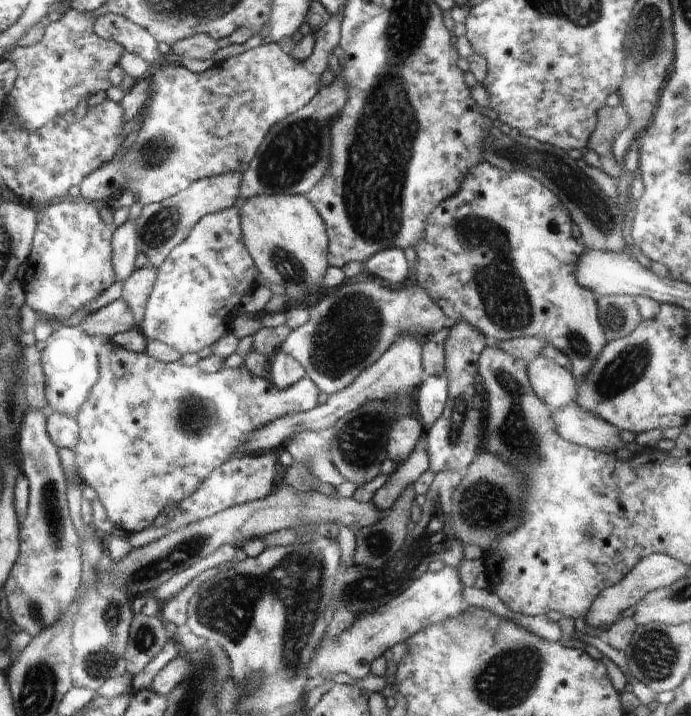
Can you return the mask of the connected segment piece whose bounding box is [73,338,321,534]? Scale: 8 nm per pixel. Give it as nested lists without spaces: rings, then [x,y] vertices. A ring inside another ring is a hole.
[[[100,338],[100,340],[102,340],[100,342],[100,354],[98,354],[100,378],[91,390],[88,400],[76,413],[75,419],[79,426],[79,441],[73,451],[75,452],[75,463],[78,467],[77,474],[82,480],[82,484],[89,484],[94,488],[96,498],[102,500],[102,506],[108,515],[108,520],[115,527],[121,528],[128,534],[140,532],[146,526],[150,526],[150,522],[154,522],[154,518],[164,510],[164,506],[176,506],[184,498],[192,496],[192,493],[212,470],[222,466],[222,464],[228,462],[232,457],[246,453],[246,443],[251,440],[257,430],[268,425],[274,419],[290,414],[306,412],[318,405],[318,396],[320,396],[321,390],[307,376],[302,377],[291,387],[285,388],[284,390],[275,390],[270,393],[268,390],[268,376],[254,376],[244,367],[225,368],[209,373],[200,370],[196,365],[186,366],[180,361],[163,363],[161,360],[147,355],[145,352],[135,353],[121,349],[111,341],[111,338]]]

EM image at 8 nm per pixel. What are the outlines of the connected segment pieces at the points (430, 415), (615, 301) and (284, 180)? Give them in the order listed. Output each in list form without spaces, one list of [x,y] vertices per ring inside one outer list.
[[[445,375],[428,377],[425,376],[418,388],[417,395],[414,396],[420,422],[426,427],[442,414],[448,396],[447,378]]]
[[[602,295],[597,299],[599,319],[608,341],[629,335],[641,321],[635,300],[628,295]]]
[[[340,78],[328,86],[319,88],[316,96],[296,112],[289,114],[286,118],[279,120],[264,136],[262,144],[258,147],[256,156],[248,164],[248,168],[241,174],[241,196],[239,203],[246,199],[265,195],[305,195],[310,192],[322,177],[325,176],[331,161],[331,128],[337,119],[338,113],[348,100],[347,84]]]

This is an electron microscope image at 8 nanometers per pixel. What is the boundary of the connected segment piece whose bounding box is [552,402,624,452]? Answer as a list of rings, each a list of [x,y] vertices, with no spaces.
[[[571,402],[560,412],[554,412],[552,420],[558,428],[556,432],[568,442],[584,444],[594,450],[610,448],[613,452],[624,446],[618,436],[618,428],[610,426],[602,418],[594,418],[590,412],[582,410],[577,402]]]

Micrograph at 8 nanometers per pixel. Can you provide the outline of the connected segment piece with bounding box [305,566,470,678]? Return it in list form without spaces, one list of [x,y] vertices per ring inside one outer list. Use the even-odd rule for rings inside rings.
[[[443,566],[433,573],[428,570],[414,579],[410,586],[386,606],[373,611],[366,611],[358,616],[356,622],[336,637],[325,636],[320,646],[314,650],[309,663],[306,663],[307,678],[345,672],[352,678],[363,678],[370,674],[370,662],[382,656],[394,644],[406,642],[413,634],[430,625],[437,625],[444,620],[458,618],[470,609],[464,598],[464,586],[457,569]]]

